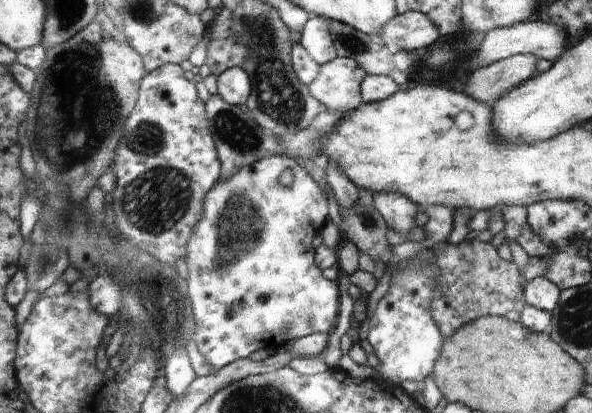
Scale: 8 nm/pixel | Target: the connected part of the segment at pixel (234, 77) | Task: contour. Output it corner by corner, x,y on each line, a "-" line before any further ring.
240,67
229,68
217,76
217,94
231,105
246,104
251,95
251,85
247,72

